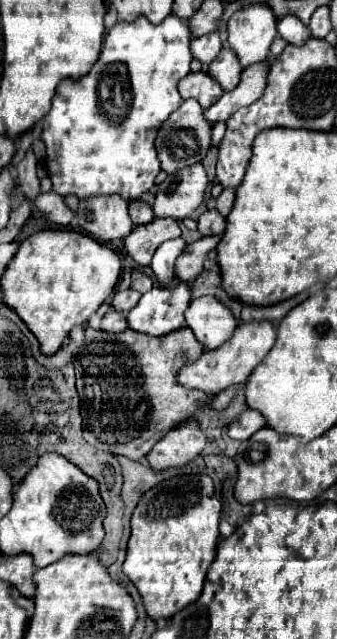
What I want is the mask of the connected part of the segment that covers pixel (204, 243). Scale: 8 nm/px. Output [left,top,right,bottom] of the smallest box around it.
[175,235,221,281]

